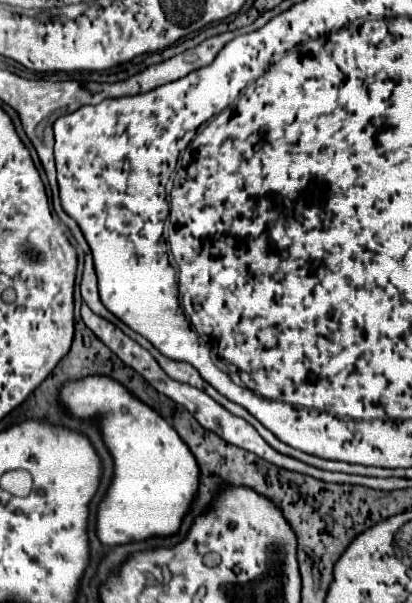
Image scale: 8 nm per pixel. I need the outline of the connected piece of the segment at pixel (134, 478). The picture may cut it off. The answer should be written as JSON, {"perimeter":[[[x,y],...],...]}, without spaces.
{"perimeter":[[[107,376],[67,382],[61,390],[61,402],[77,418],[101,416],[103,440],[115,460],[115,478],[97,512],[99,540],[107,546],[119,546],[153,536],[175,536],[199,492],[197,460],[175,428]]]}

